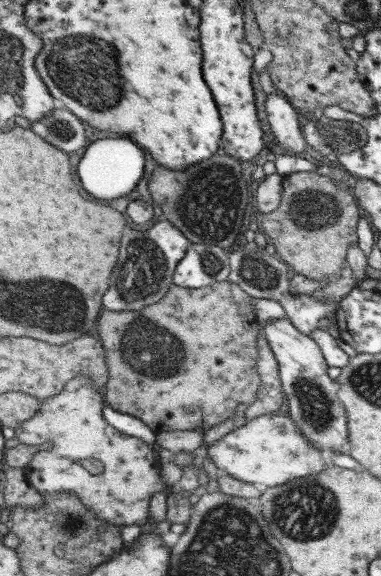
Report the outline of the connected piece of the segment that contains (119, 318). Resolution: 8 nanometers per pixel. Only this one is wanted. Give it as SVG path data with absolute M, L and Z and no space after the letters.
M230 280L195 289L174 284L159 303L151 304L144 310L124 310L124 312L110 310L104 314L97 333L108 348L122 346L124 360L132 366L134 372L142 374L143 386L134 388L146 390L146 375L148 378L160 380L158 382L160 386L164 380L164 398L154 398L154 424L151 428L156 434L161 431L196 429L206 432L218 423L233 418L240 404L250 406L256 402L261 384L258 368L260 323L254 313L252 299L247 292Z

